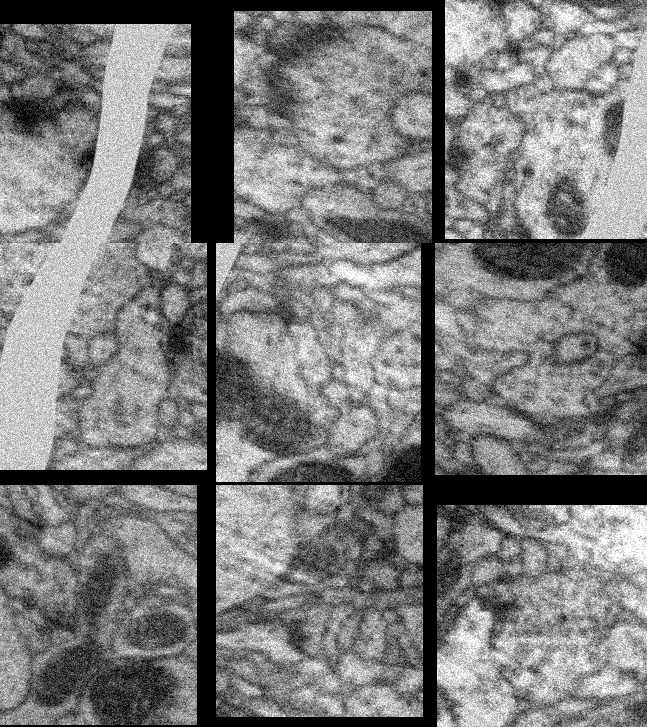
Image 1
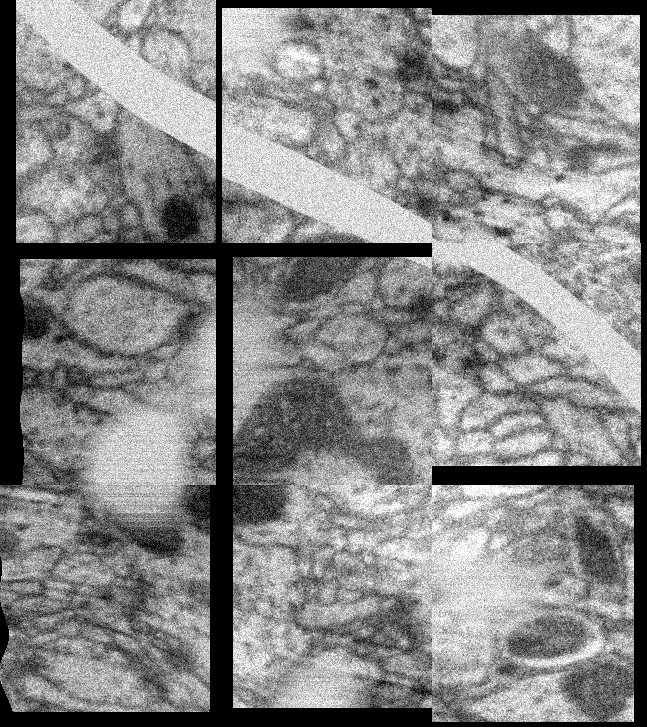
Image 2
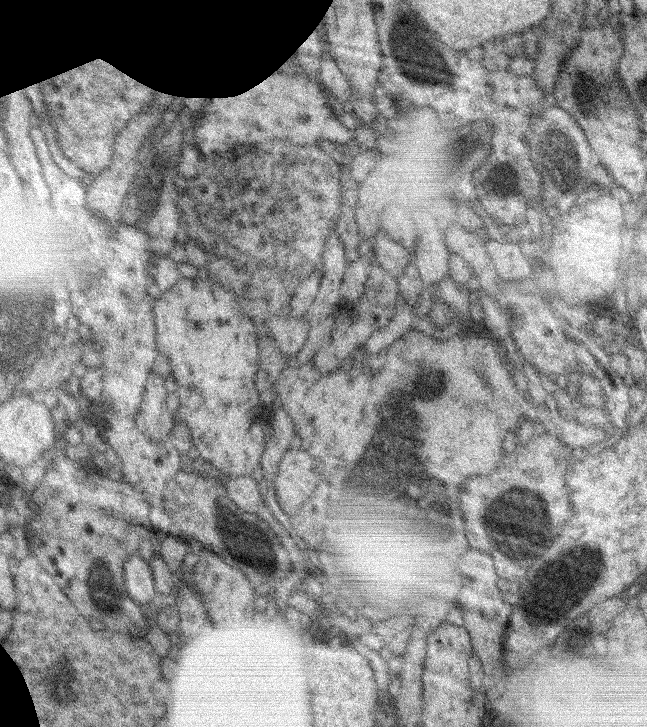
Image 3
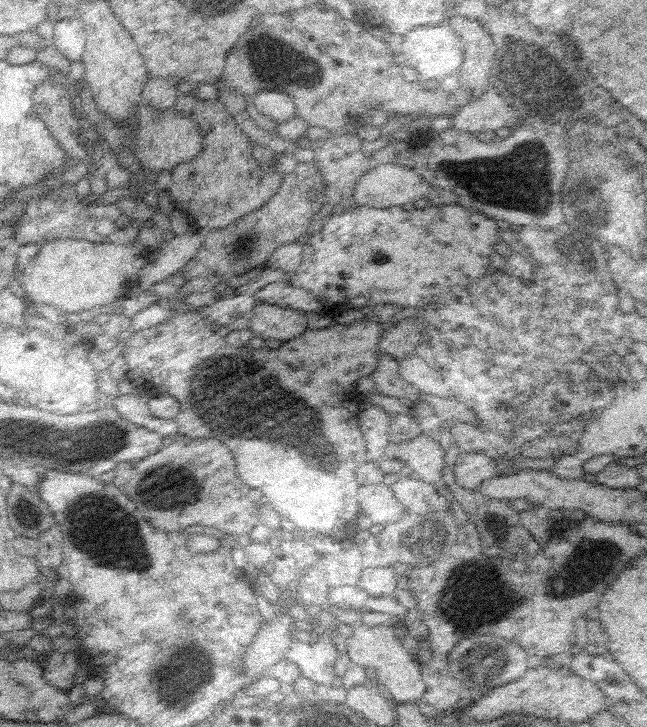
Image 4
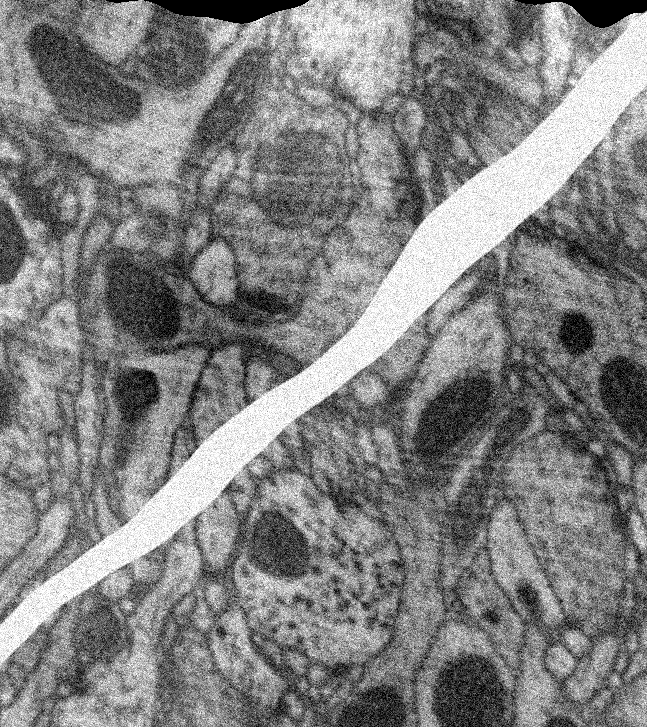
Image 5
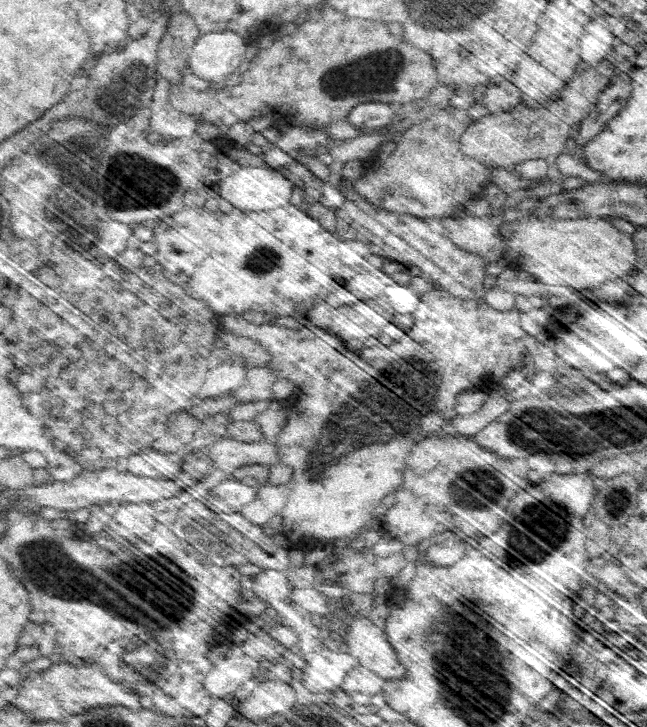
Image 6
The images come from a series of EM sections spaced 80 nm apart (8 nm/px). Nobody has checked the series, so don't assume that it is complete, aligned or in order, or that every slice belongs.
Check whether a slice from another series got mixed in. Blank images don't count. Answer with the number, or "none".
5

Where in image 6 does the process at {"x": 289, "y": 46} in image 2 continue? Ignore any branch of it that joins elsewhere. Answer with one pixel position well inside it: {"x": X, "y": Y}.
{"x": 370, "y": 116}

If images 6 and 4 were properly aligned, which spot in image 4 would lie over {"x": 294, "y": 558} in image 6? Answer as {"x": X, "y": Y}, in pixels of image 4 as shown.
{"x": 348, "y": 552}

